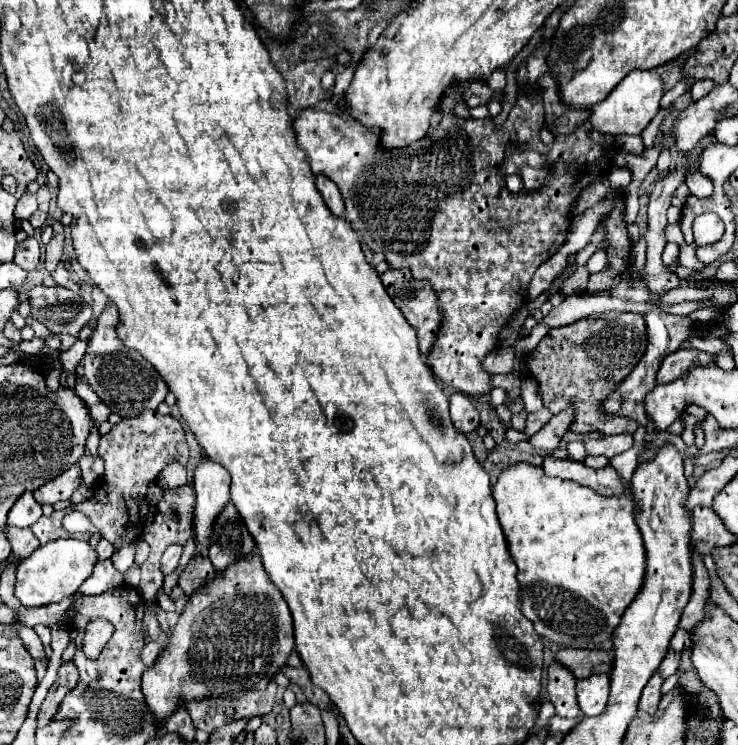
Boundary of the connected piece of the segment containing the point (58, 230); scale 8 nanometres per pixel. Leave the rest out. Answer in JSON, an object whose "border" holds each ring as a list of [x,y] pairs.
{"border":[[[56,220],[52,224],[54,228],[54,236],[52,240],[46,244],[46,258],[44,258],[44,268],[48,272],[54,272],[56,264],[60,262],[60,256],[62,256],[62,242],[64,242],[64,226],[60,224],[60,220]]]}

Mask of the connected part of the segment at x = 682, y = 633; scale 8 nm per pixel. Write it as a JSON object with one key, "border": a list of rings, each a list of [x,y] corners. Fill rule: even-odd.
{"border":[[[678,630],[672,640],[670,640],[670,650],[676,650],[676,652],[682,652],[684,648],[690,648],[690,632],[686,630]]]}

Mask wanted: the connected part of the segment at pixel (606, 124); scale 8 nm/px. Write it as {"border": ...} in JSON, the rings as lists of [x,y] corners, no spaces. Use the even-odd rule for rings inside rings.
{"border":[[[636,70],[630,72],[612,92],[610,96],[596,104],[590,114],[590,124],[602,134],[618,136],[630,134],[638,136],[650,124],[650,120],[660,112],[660,100],[664,96],[664,80],[654,70]]]}

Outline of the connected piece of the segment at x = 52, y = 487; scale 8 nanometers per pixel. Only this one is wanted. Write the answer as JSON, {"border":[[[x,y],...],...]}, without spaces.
{"border":[[[74,464],[58,478],[54,478],[48,484],[34,490],[34,498],[40,504],[56,504],[60,500],[70,500],[70,496],[74,494],[74,490],[78,486],[78,476],[80,476],[80,466]]]}

